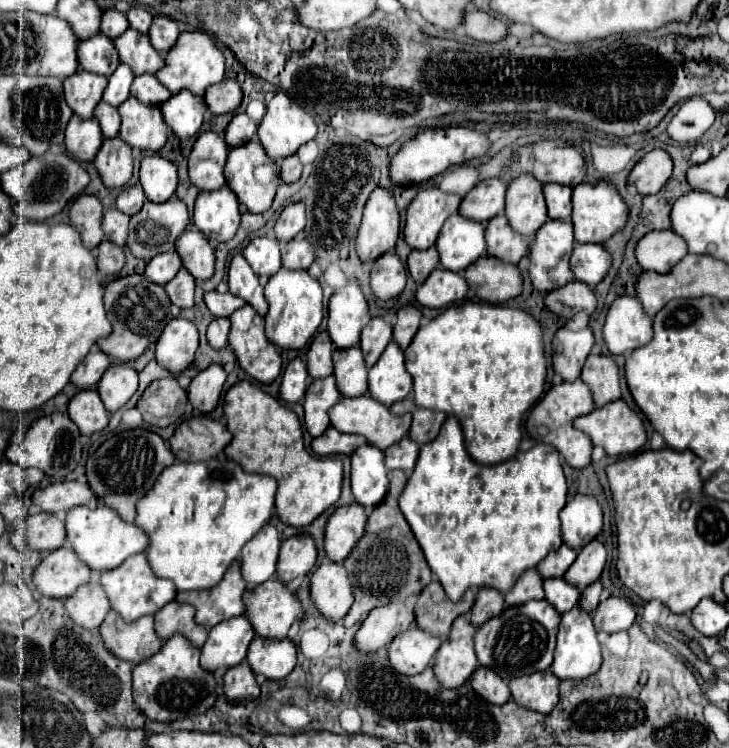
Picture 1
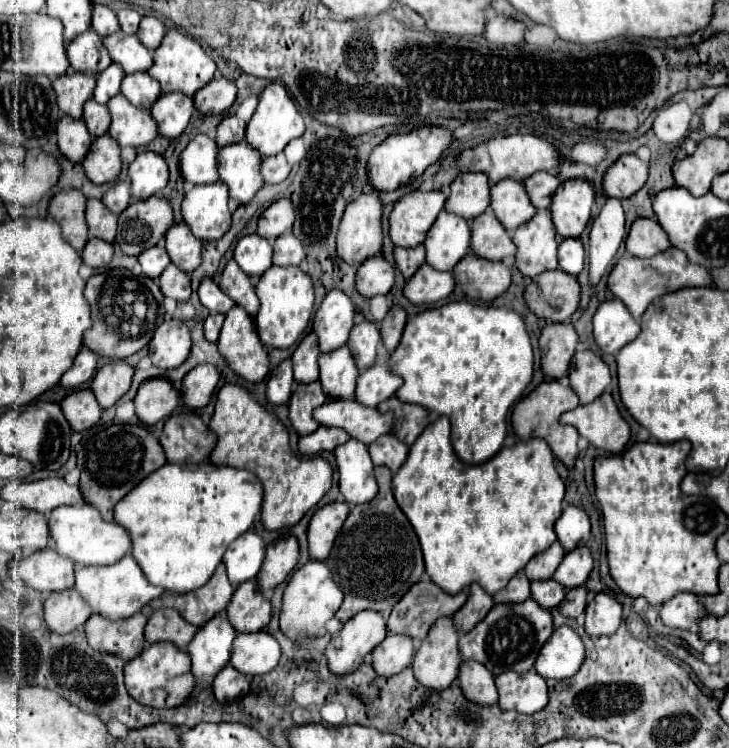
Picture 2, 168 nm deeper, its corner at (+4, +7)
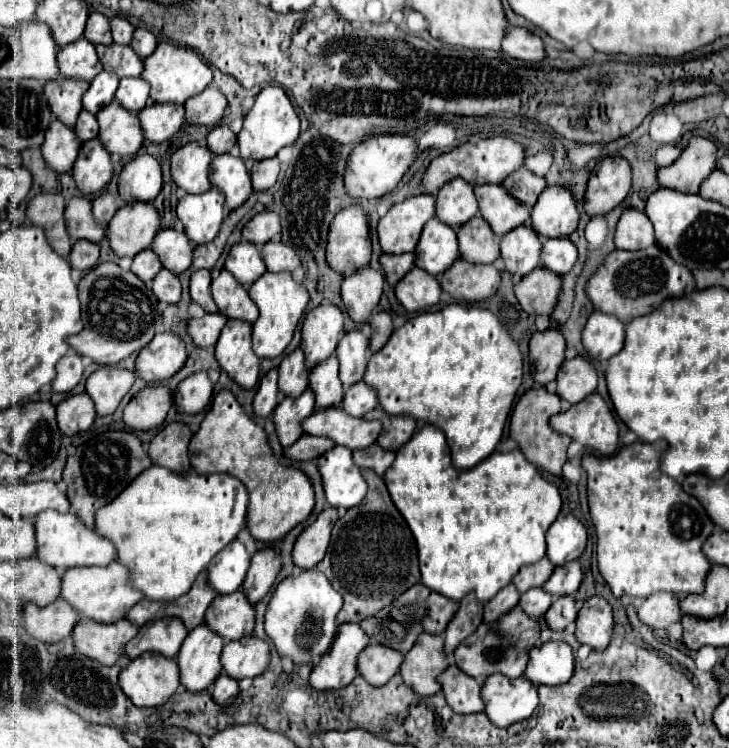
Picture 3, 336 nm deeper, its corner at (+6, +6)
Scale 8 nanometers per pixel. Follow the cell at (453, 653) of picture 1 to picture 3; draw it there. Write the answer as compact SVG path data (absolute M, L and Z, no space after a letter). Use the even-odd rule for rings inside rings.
M421 634L415 646L405 654L401 676L421 696L431 696L441 690L437 676L449 666L449 654L443 648L443 636Z

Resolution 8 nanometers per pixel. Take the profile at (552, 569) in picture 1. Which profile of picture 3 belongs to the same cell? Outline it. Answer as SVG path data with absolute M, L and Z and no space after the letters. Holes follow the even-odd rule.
M545 556L541 558L539 562L535 564L529 564L529 566L523 566L515 578L513 578L513 584L517 586L519 592L525 592L529 588L535 588L535 586L543 586L547 582L547 578L553 574L553 564L551 560Z

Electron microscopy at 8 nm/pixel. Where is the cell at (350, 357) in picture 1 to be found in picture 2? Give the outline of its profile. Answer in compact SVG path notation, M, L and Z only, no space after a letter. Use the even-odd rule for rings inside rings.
M345 345L319 357L319 381L333 399L351 399L357 375L357 367Z

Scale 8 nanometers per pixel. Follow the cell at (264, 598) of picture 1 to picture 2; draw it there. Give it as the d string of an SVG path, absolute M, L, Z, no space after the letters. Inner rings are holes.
M251 579L235 587L225 611L237 633L255 633L267 627L271 619L271 601L261 595L257 581Z

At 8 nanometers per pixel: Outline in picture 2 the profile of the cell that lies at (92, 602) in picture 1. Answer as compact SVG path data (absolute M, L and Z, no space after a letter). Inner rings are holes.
M67 589L63 593L51 593L43 607L45 623L53 633L65 635L81 627L87 617L91 617L91 607L79 599L75 589Z

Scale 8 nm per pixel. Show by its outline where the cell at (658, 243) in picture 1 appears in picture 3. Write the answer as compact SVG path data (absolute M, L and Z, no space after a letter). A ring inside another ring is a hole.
M625 210L615 230L615 246L619 250L645 250L653 244L655 234L647 214L637 210Z

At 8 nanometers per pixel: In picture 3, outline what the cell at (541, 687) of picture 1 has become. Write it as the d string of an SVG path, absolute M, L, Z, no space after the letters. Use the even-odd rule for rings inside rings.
M493 674L485 680L481 696L485 698L485 714L499 728L529 718L539 704L537 686L523 676L511 680Z

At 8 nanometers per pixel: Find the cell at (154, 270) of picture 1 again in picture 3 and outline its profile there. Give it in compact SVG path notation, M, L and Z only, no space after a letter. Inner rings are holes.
M151 248L139 252L139 254L133 258L131 272L133 272L135 276L139 276L139 278L141 278L143 282L147 282L147 284L157 276L159 270L161 270L161 260L157 258L157 254L155 254Z

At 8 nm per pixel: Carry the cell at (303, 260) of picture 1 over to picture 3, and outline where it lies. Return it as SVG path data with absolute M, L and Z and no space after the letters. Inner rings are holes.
M271 240L263 246L261 258L265 260L265 266L269 272L291 272L301 266L301 260L297 258L297 252L291 246L285 246L281 240Z

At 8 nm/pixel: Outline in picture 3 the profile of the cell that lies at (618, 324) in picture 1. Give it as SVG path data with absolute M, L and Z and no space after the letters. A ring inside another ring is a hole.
M593 312L583 330L583 346L591 354L591 358L599 362L607 362L623 348L625 340L625 324L605 312Z

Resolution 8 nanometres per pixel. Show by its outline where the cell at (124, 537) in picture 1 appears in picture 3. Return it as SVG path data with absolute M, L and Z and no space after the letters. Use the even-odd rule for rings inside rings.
M45 510L37 516L35 532L37 532L35 534L37 558L61 570L67 570L73 566L107 566L117 558L117 550L113 542L97 534L95 528L87 528L75 512L57 514L57 510Z

